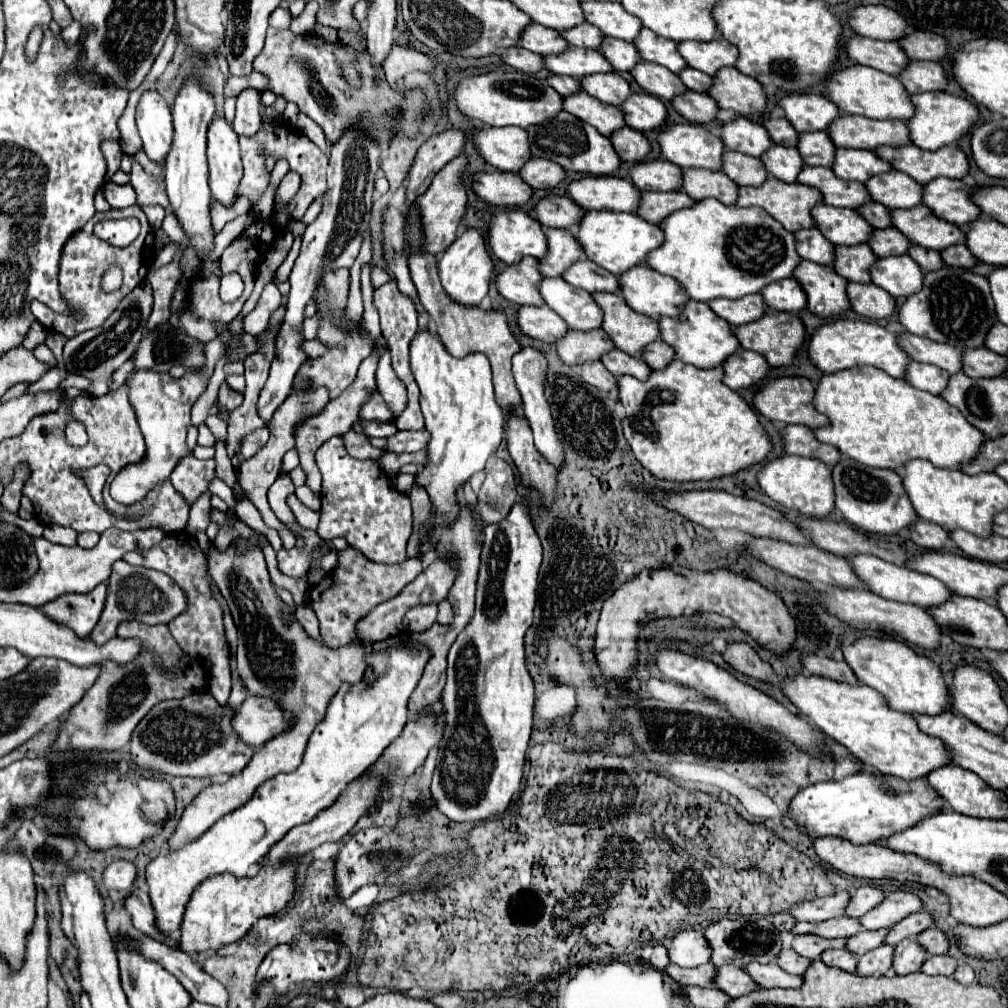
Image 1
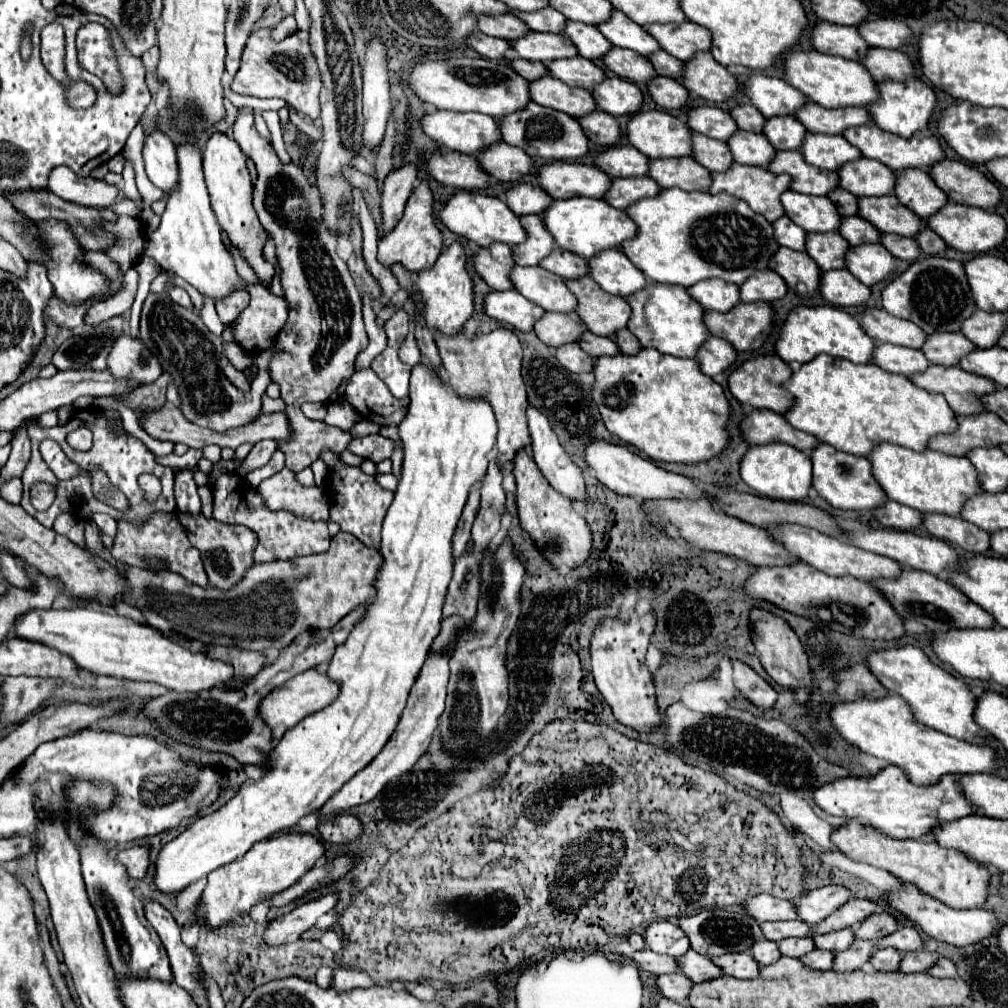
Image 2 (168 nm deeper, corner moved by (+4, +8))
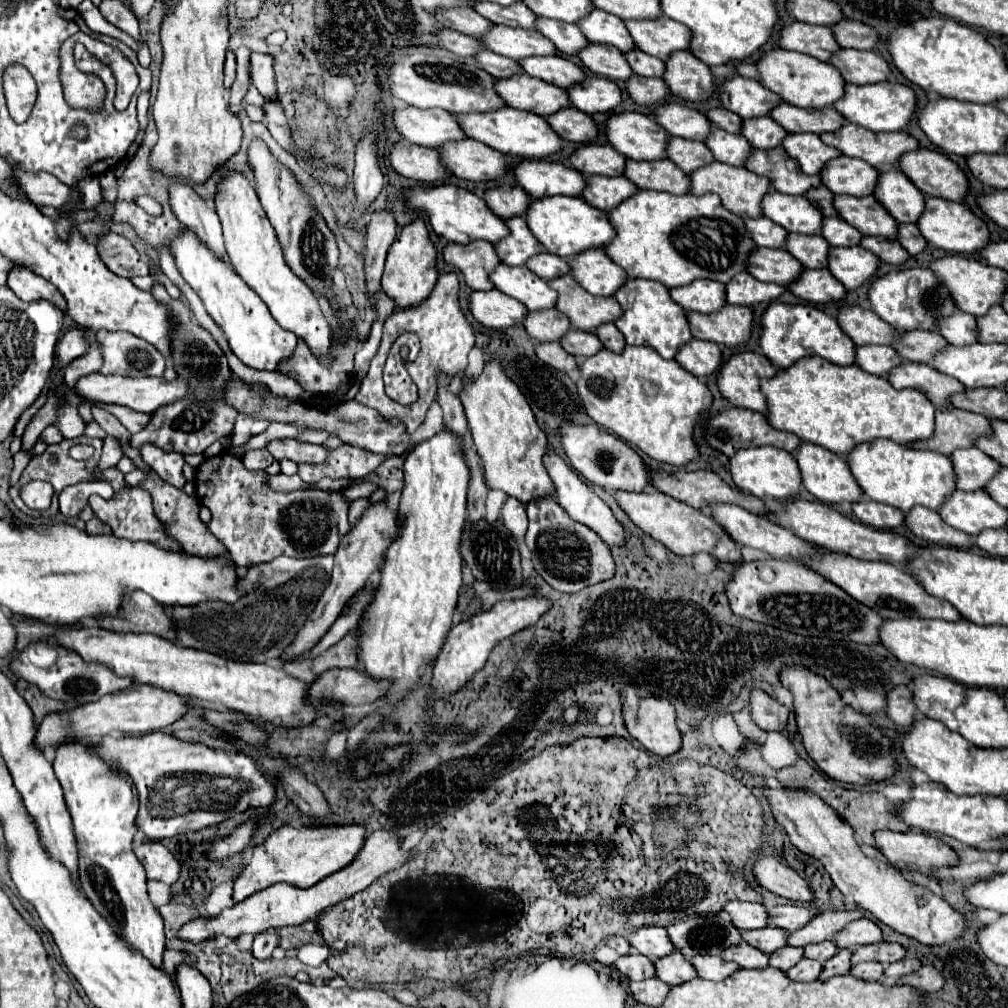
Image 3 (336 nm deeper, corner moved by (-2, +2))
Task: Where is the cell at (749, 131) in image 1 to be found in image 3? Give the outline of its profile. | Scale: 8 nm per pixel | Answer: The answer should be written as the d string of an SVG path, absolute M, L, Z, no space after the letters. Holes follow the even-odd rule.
M667 104L655 110L655 122L663 126L671 136L689 138L689 140L707 140L713 130L711 120L699 110L693 110L683 104Z

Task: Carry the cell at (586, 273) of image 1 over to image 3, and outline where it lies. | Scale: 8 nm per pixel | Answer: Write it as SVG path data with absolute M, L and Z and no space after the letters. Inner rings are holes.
M543 252L541 256L533 256L527 262L527 268L531 268L537 276L541 276L543 280L553 280L565 274L571 274L571 266L567 260L559 260L559 256L551 256L549 252Z

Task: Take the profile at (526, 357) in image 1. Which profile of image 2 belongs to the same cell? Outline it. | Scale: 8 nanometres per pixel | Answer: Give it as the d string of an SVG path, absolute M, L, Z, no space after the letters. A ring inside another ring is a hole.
M529 406L529 408L527 408L527 418L529 418L529 434L531 434L531 438L533 438L533 446L531 446L533 458L535 458L535 464L539 466L539 470L543 472L543 476L547 478L547 482L549 482L557 492L561 492L565 498L569 498L571 502L585 502L585 500L587 500L587 498L585 498L587 492L585 492L583 472L571 462L569 454L561 448L561 444L559 444L555 432L551 430L549 422L545 420L545 416L543 416L539 410L535 410L533 406Z

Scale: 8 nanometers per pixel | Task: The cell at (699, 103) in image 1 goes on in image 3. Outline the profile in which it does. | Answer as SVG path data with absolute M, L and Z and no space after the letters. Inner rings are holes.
M631 76L627 80L627 90L631 98L641 106L659 106L669 96L667 84L663 84L661 78Z

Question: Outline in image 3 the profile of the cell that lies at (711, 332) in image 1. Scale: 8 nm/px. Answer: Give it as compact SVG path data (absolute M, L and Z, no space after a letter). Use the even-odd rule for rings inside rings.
M631 278L627 284L615 294L617 302L623 308L623 318L615 322L615 326L623 332L625 340L631 346L651 346L655 348L665 360L673 360L683 344L687 344L691 336L691 326L687 324L687 312L671 300L669 288L655 282L655 280L639 280Z

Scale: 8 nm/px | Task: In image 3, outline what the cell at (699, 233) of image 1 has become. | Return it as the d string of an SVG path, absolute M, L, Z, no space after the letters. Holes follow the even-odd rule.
M641 190L631 198L627 198L623 204L619 204L615 210L611 210L609 220L617 230L615 240L611 240L611 244L607 244L605 248L609 258L615 260L631 278L647 278L647 280L653 278L669 288L687 286L693 280L701 278L727 284L727 280L731 280L735 274L747 270L747 260L751 252L757 248L755 240L747 236L745 220L741 216L735 216L733 212L727 212L719 196L715 194L675 196L669 192Z

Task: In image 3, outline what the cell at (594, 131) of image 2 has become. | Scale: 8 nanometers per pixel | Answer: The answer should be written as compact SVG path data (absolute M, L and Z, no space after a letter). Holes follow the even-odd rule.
M565 108L549 116L547 122L551 124L551 128L555 128L555 132L559 132L559 136L563 136L569 142L589 144L599 136L599 128L593 116L579 112L577 108Z

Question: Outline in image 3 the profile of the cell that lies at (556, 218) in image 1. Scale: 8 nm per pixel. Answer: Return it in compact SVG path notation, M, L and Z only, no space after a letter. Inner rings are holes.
M497 186L485 192L485 202L487 206L501 218L513 218L513 216L523 216L527 212L527 204L531 204L531 196L523 192L519 186Z

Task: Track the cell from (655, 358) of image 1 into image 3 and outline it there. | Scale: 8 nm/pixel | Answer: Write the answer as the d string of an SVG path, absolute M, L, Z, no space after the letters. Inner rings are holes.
M603 324L597 328L597 336L603 342L603 346L611 352L623 352L623 348L627 346L627 342L623 340L623 334L619 332L619 328L615 328L615 324Z

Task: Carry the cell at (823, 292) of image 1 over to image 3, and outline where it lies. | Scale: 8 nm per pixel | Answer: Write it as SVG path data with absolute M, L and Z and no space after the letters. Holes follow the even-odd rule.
M755 248L749 256L747 272L755 276L761 282L775 282L781 286L793 284L801 272L803 266L785 250L771 250L771 248Z

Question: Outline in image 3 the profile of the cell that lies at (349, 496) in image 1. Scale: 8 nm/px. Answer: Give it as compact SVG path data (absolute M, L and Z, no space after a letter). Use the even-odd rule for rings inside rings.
M357 498L357 500L353 500L353 502L349 504L349 524L355 526L357 520L363 516L363 512L365 512L369 506L373 506L369 498Z

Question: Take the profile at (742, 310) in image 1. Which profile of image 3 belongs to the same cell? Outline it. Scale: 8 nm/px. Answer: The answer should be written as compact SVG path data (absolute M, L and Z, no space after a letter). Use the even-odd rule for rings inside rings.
M695 280L683 288L671 288L671 298L689 312L711 314L727 304L725 286L715 280Z

